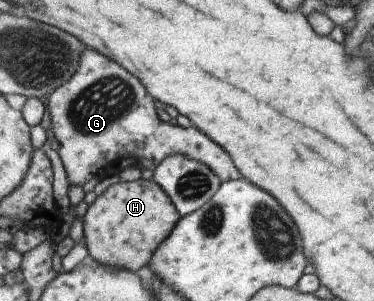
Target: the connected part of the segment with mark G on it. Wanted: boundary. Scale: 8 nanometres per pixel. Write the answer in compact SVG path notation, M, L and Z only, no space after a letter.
M85 48L83 54L79 53L74 73L50 92L46 105L50 114L51 132L59 144L57 154L65 171L68 188L83 186L91 178L101 179L109 174L118 174L127 167L153 170L169 155L183 155L203 163L215 173L221 183L241 178L229 155L218 144L197 130L197 127L184 128L161 121L155 113L153 98L145 92L141 82L135 76L127 74L119 64L107 60L101 54L95 54L89 48Z

